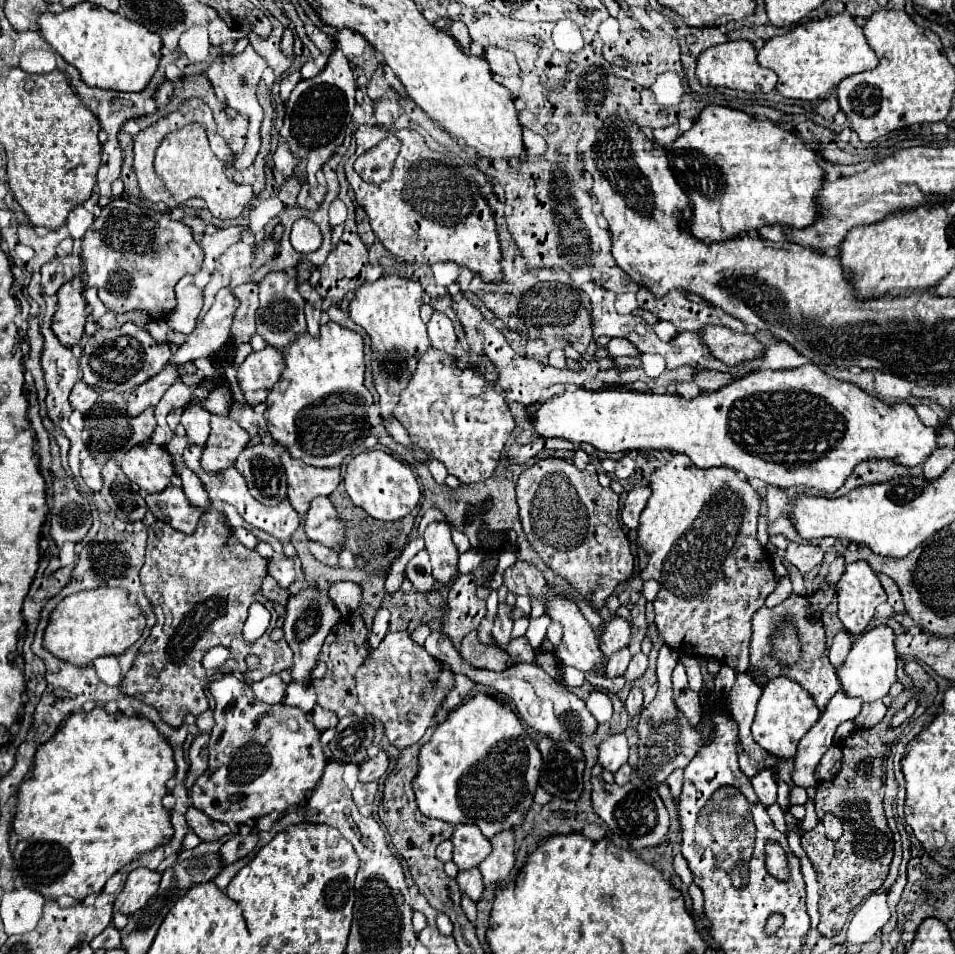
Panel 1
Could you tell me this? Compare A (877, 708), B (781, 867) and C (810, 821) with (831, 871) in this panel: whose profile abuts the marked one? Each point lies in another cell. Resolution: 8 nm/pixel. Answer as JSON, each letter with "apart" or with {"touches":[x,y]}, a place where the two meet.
{"A":{"touches":[873,724]},"B":"apart","C":{"touches":[815,810]}}

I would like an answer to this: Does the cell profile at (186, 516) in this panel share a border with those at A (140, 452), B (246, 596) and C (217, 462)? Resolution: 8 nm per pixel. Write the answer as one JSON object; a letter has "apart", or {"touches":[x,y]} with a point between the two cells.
{"A":{"touches":[158,491]},"B":{"touches":[181,531]},"C":"apart"}

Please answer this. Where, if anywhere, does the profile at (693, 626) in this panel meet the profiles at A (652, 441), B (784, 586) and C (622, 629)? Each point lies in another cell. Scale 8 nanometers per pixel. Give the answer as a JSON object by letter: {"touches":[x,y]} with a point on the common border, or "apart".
{"A":{"touches":[711,467]},"B":{"touches":[771,592]},"C":"apart"}

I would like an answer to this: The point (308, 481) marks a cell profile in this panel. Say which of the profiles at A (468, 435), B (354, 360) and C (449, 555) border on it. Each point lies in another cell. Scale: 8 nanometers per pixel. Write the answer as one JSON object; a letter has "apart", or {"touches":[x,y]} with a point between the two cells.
{"A":"apart","B":{"touches":[306,463]},"C":"apart"}

